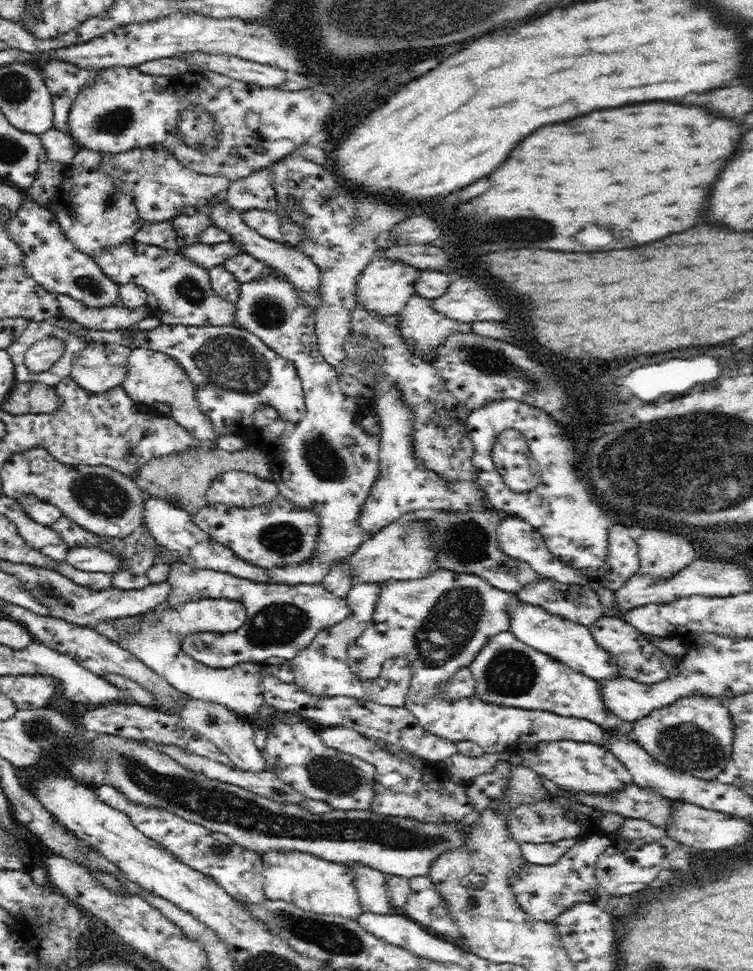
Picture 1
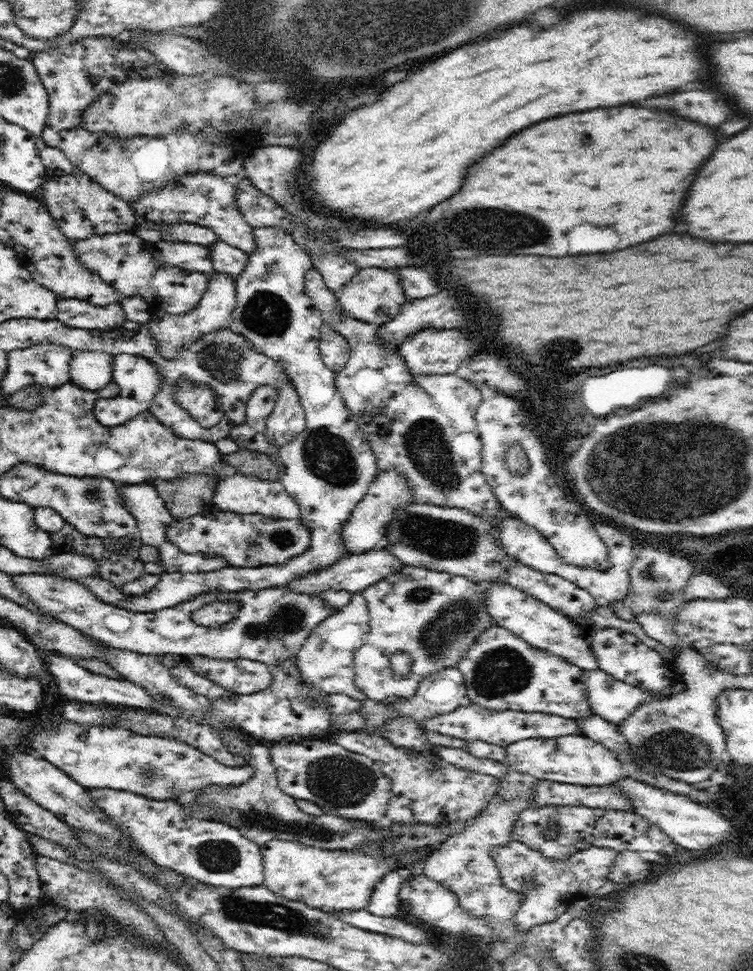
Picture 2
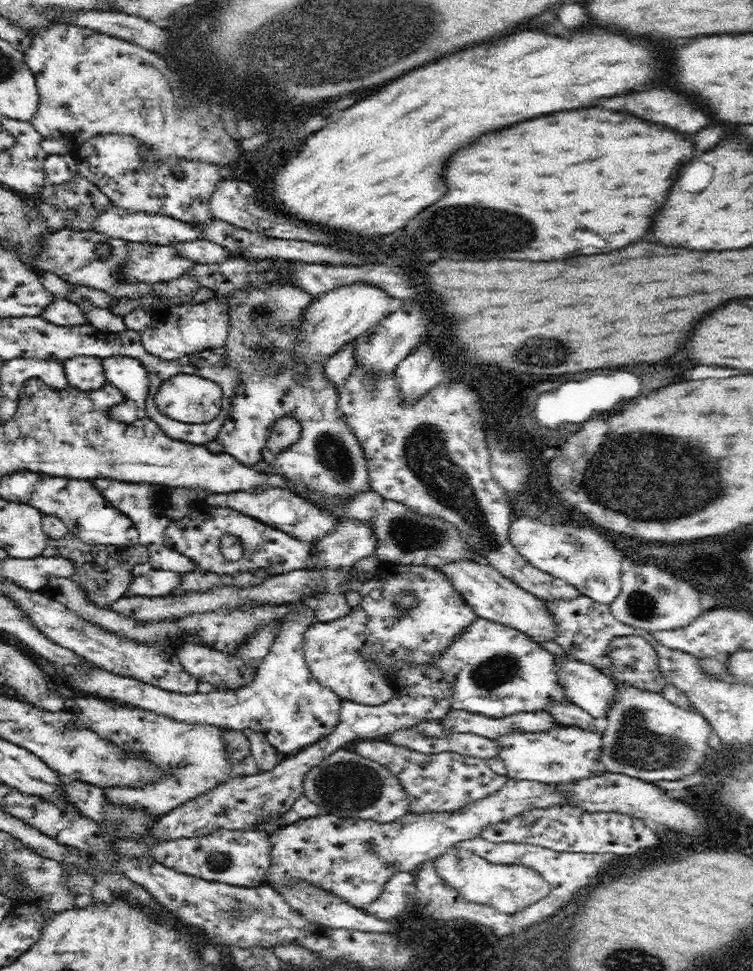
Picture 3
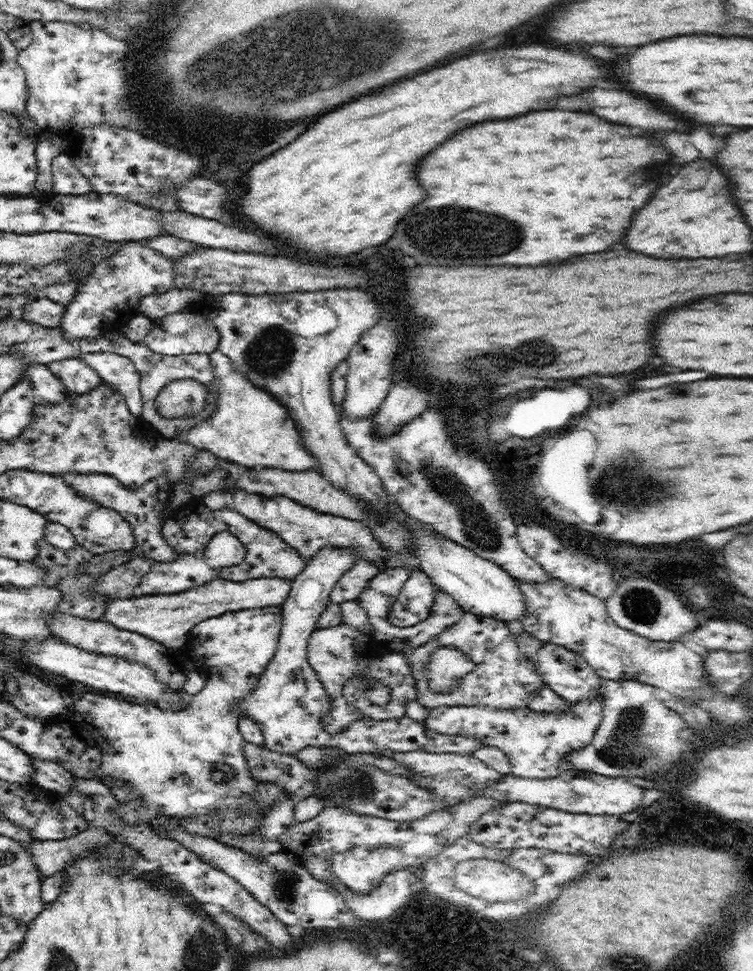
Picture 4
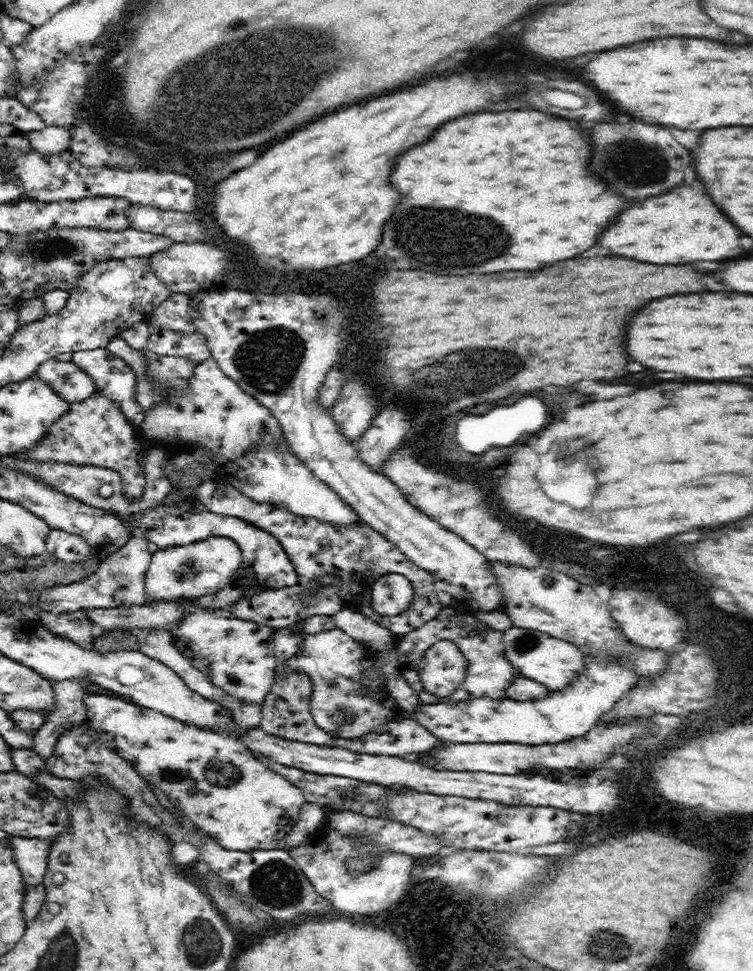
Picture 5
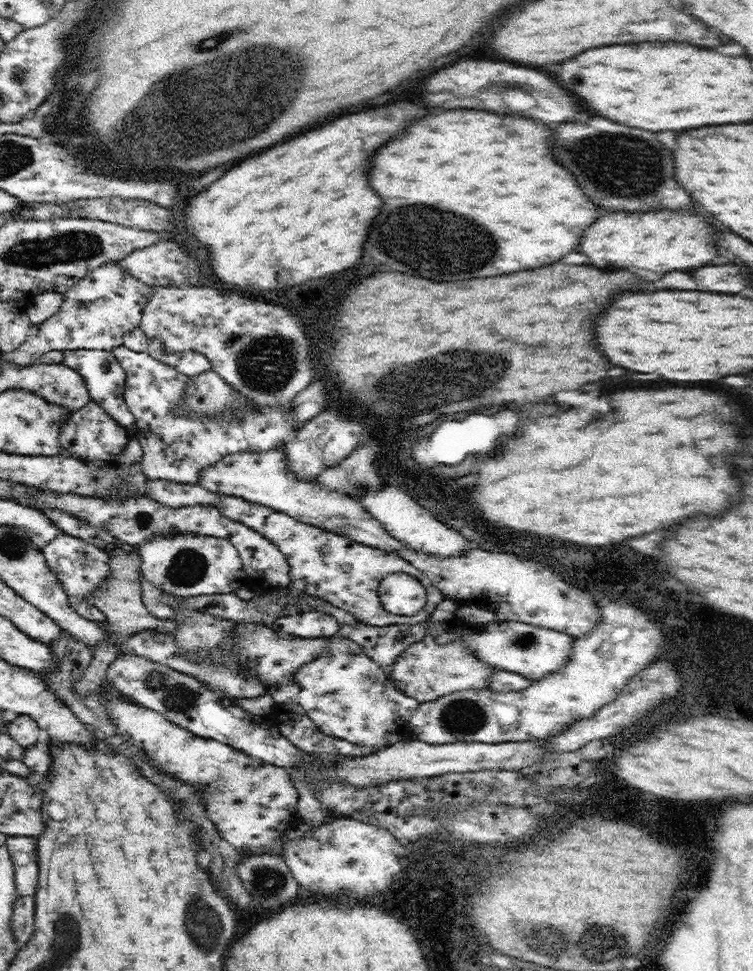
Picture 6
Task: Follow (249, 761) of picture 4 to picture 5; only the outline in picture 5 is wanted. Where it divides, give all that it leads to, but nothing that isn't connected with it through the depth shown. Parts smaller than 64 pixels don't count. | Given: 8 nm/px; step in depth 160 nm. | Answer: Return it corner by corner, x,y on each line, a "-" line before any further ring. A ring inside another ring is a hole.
250,749
253,757
262,763
262,766
266,766
266,769
282,775
290,784
298,787
304,795
305,802
320,803
322,806
326,806
328,809
342,809
344,804
350,804
354,802
354,806
358,808
352,808
356,812
361,812
366,816
383,816
382,814
382,799
384,796
385,786
376,783
366,784
366,782
358,782
355,778
346,778
338,775
331,774
316,774
306,770
300,770
299,768
286,766
280,764
280,762
274,761
272,755
268,756
266,753
260,753
259,750

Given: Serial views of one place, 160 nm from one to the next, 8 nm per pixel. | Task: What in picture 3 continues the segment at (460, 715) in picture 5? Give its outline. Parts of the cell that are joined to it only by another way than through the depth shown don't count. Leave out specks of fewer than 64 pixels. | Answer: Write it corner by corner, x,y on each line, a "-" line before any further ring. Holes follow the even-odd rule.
562,725
549,733
509,734
498,741
499,757
506,764
507,777
569,785
609,772
601,761
603,732
603,725
599,725
595,733

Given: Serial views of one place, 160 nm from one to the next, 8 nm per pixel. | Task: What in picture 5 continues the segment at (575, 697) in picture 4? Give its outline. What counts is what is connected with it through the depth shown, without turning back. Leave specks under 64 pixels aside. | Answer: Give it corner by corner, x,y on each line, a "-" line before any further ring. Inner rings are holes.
518,627
505,630
503,643
506,656
516,665
521,674
546,685
551,693
570,688
587,667
587,656
576,645
535,630

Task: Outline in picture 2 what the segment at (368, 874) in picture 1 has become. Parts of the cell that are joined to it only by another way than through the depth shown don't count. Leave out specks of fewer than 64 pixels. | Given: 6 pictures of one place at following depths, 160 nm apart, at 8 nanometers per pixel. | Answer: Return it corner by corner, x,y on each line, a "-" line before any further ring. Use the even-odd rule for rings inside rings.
394,869
382,874
372,886
370,900
365,909
376,916
394,916
401,902
398,898
398,890
403,879
404,876

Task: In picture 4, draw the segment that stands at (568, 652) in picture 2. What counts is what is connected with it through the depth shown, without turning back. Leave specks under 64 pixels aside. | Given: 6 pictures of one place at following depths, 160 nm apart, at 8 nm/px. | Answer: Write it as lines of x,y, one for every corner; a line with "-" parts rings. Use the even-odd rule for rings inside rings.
418,530
417,557
421,570
426,573
435,586
451,594
466,613
488,616
504,622
523,620
528,616
528,601
518,579
512,578
491,560
480,558
460,543
448,538
423,534

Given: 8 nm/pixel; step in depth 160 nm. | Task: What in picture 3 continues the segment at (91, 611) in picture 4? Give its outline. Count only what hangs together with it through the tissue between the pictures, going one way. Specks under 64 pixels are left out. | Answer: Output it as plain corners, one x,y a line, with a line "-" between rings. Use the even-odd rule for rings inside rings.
70,530
63,538
47,539
47,549
43,550
46,556
60,555
70,558
76,565
73,579
84,587
90,600
98,606
111,606
116,598
125,596
128,586
134,580
133,569
125,562
123,554
129,546
114,544
91,544
83,542

